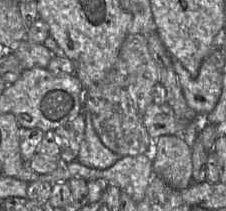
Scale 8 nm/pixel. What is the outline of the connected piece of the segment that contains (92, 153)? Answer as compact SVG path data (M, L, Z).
M82 112L82 114L85 119L85 132L76 161L96 169L107 169L113 166L121 156L103 145L93 127L89 113Z

